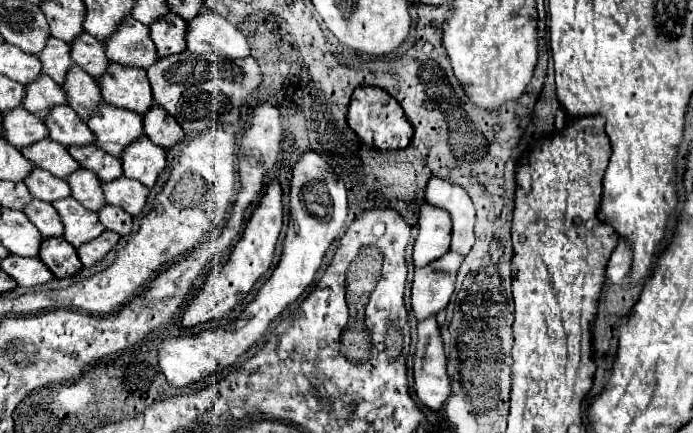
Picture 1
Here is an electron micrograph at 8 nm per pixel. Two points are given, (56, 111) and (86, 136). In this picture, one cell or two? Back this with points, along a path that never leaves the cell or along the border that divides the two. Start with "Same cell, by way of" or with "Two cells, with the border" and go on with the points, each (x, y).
Same cell, by way of (74, 137)

